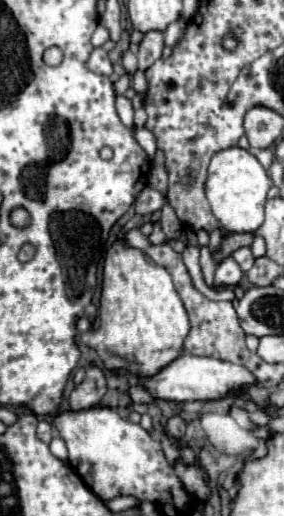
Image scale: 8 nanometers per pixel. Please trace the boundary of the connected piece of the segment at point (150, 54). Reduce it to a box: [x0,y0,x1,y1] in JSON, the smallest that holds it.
[138,31,164,71]

